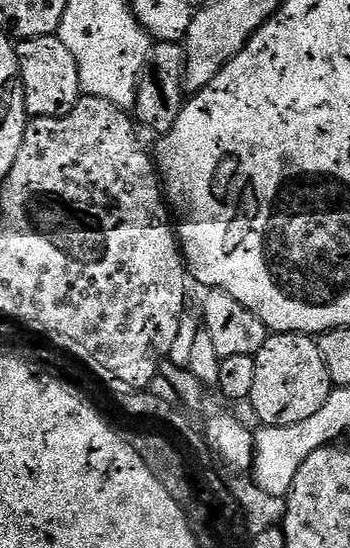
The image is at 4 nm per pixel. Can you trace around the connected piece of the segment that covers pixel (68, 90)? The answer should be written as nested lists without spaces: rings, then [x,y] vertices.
[[[57,34],[23,39],[17,44],[20,97],[26,106],[27,116],[43,119],[72,113],[84,92],[80,85],[80,69],[76,69],[76,57]]]

